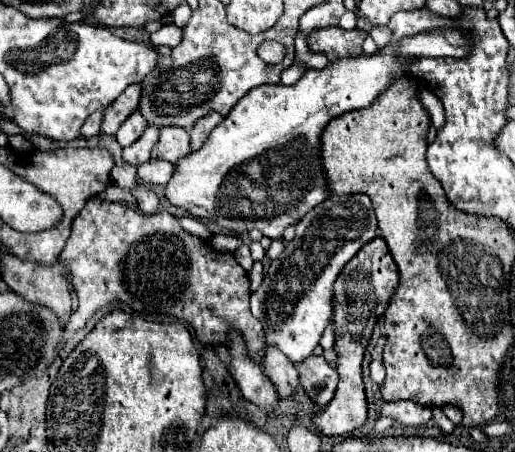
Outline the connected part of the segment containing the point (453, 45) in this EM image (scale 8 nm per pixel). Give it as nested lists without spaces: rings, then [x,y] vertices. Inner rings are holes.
[[[433,30],[427,34],[419,34],[413,38],[405,38],[399,46],[389,44],[383,52],[373,56],[357,56],[335,60],[323,70],[309,70],[295,86],[283,84],[267,84],[251,90],[243,96],[243,100],[233,106],[229,116],[209,134],[203,148],[187,154],[175,164],[173,176],[165,186],[165,198],[177,206],[187,210],[193,218],[207,218],[221,228],[243,232],[243,230],[261,230],[271,240],[281,240],[281,232],[289,224],[297,224],[311,208],[323,202],[329,196],[327,180],[321,168],[319,148],[321,148],[321,132],[335,116],[341,116],[349,110],[359,110],[369,106],[379,94],[389,88],[391,76],[395,72],[405,74],[411,58],[437,58],[437,56],[453,56],[463,58],[471,52],[471,42],[459,30]],[[395,52],[401,52],[401,62],[397,62]]]

